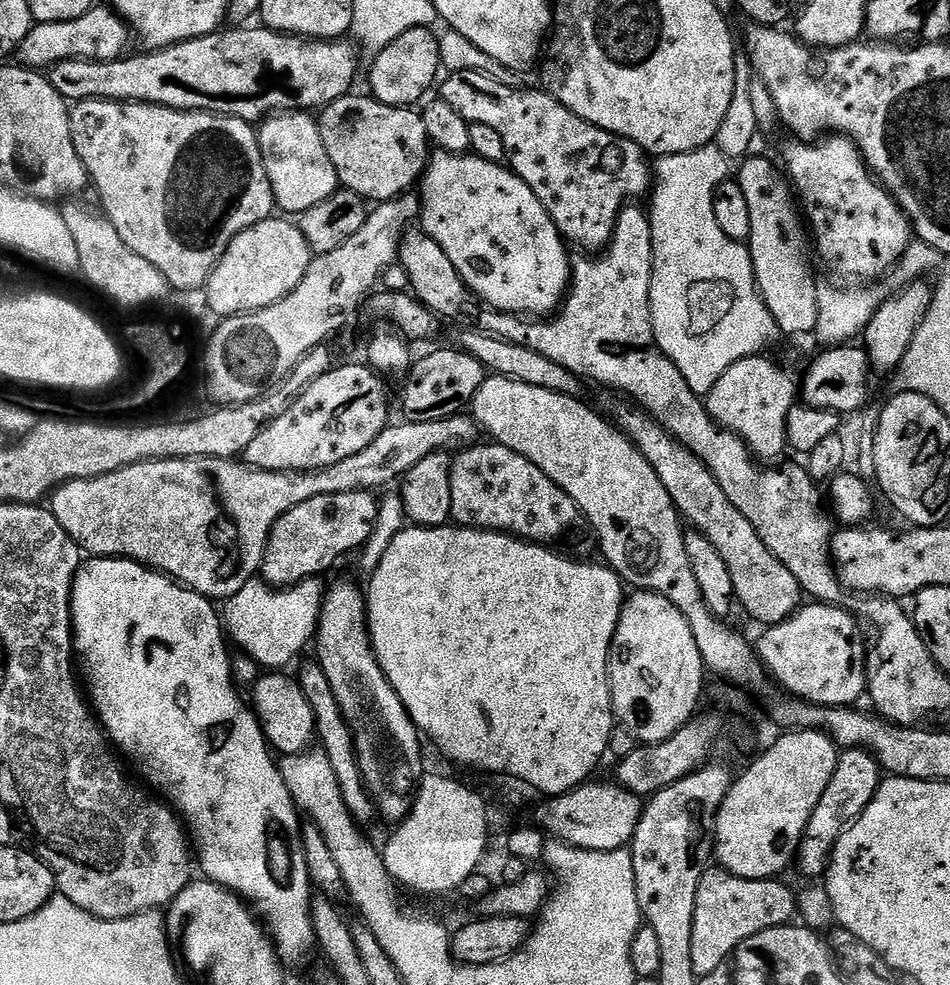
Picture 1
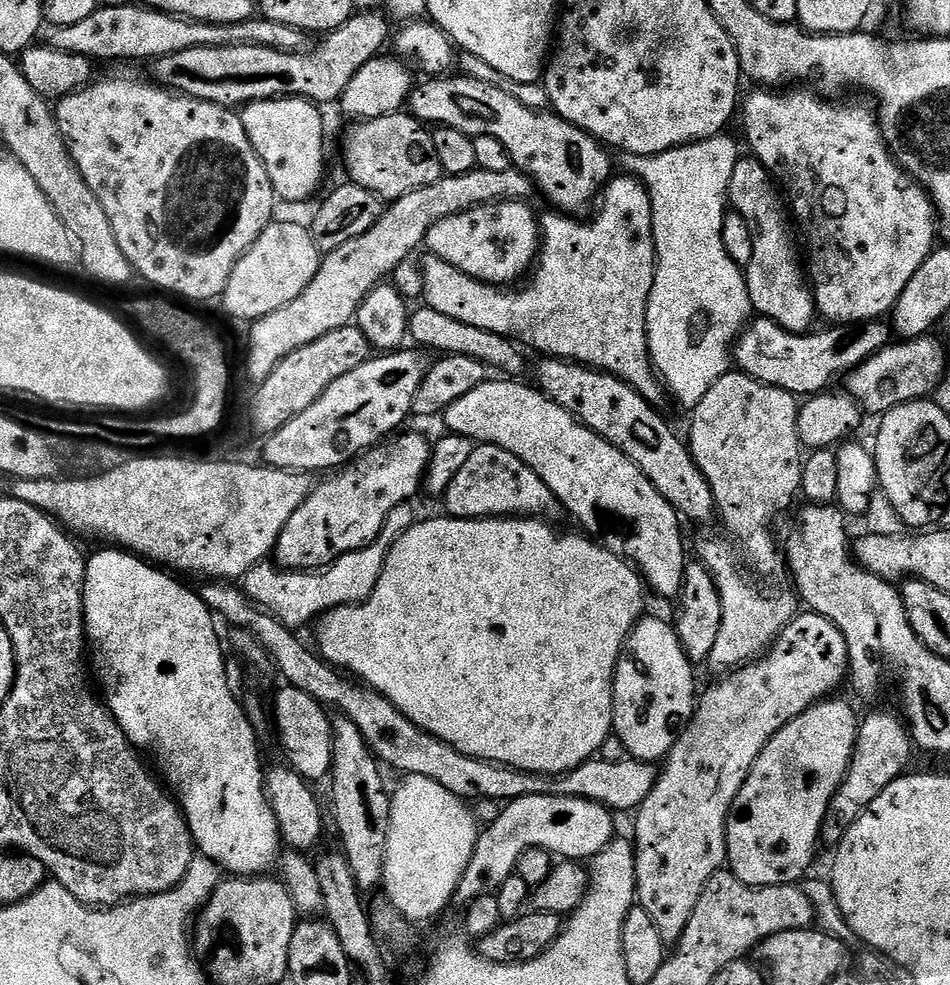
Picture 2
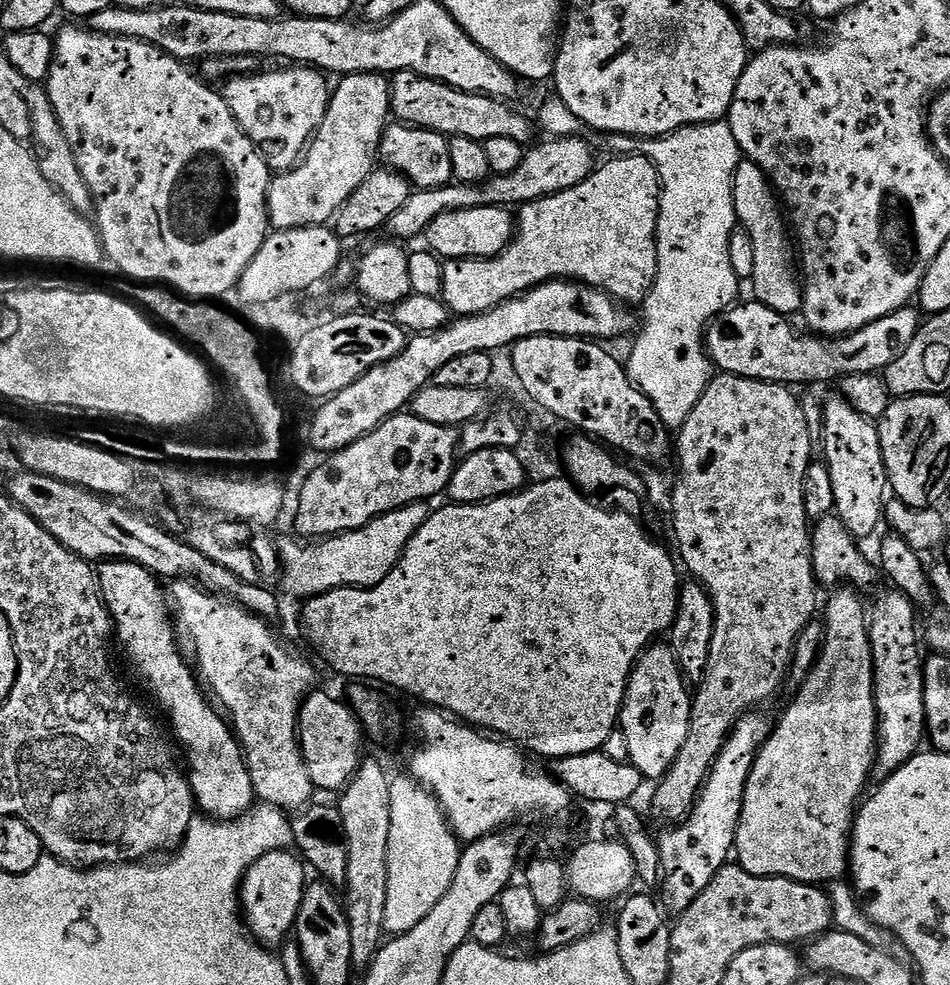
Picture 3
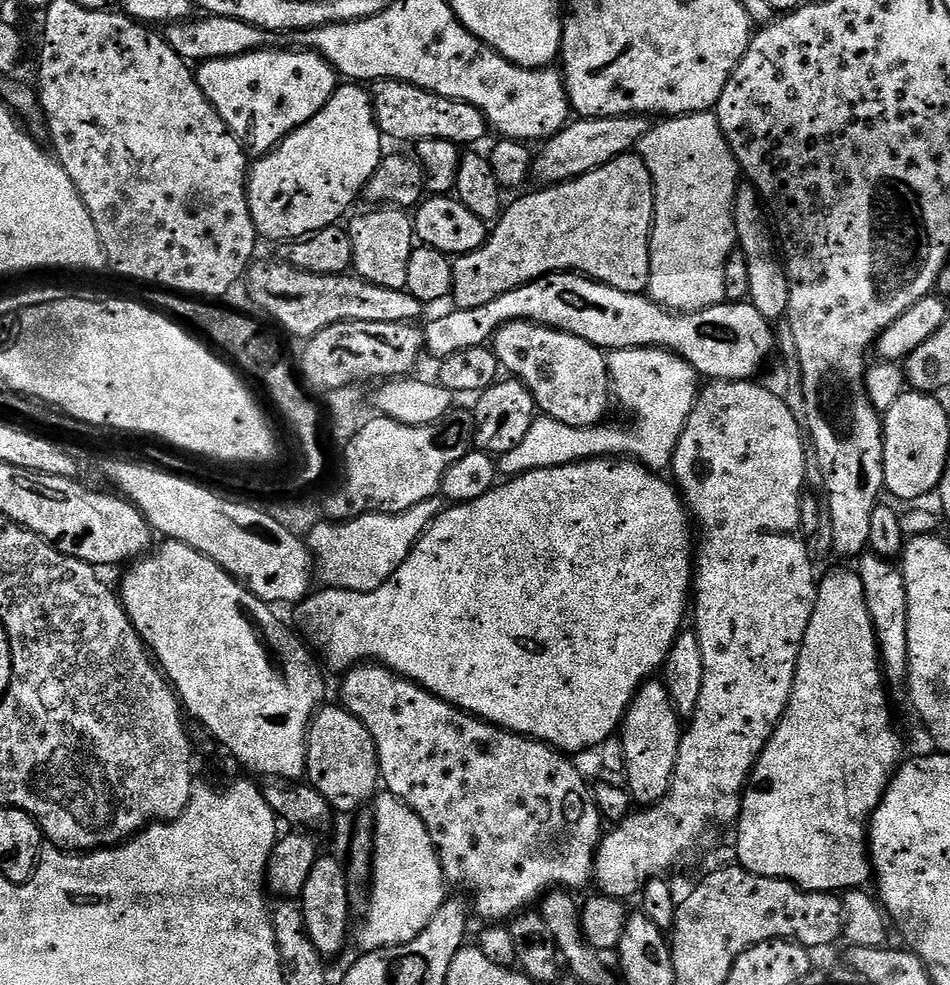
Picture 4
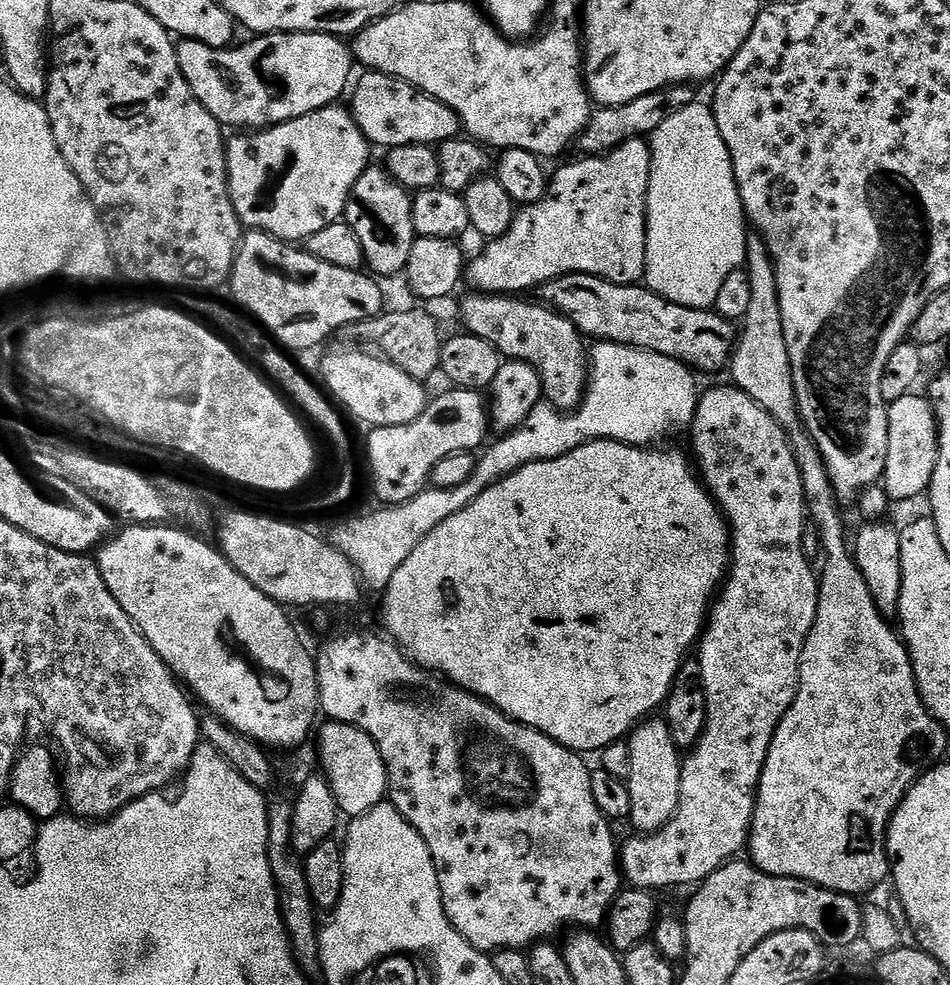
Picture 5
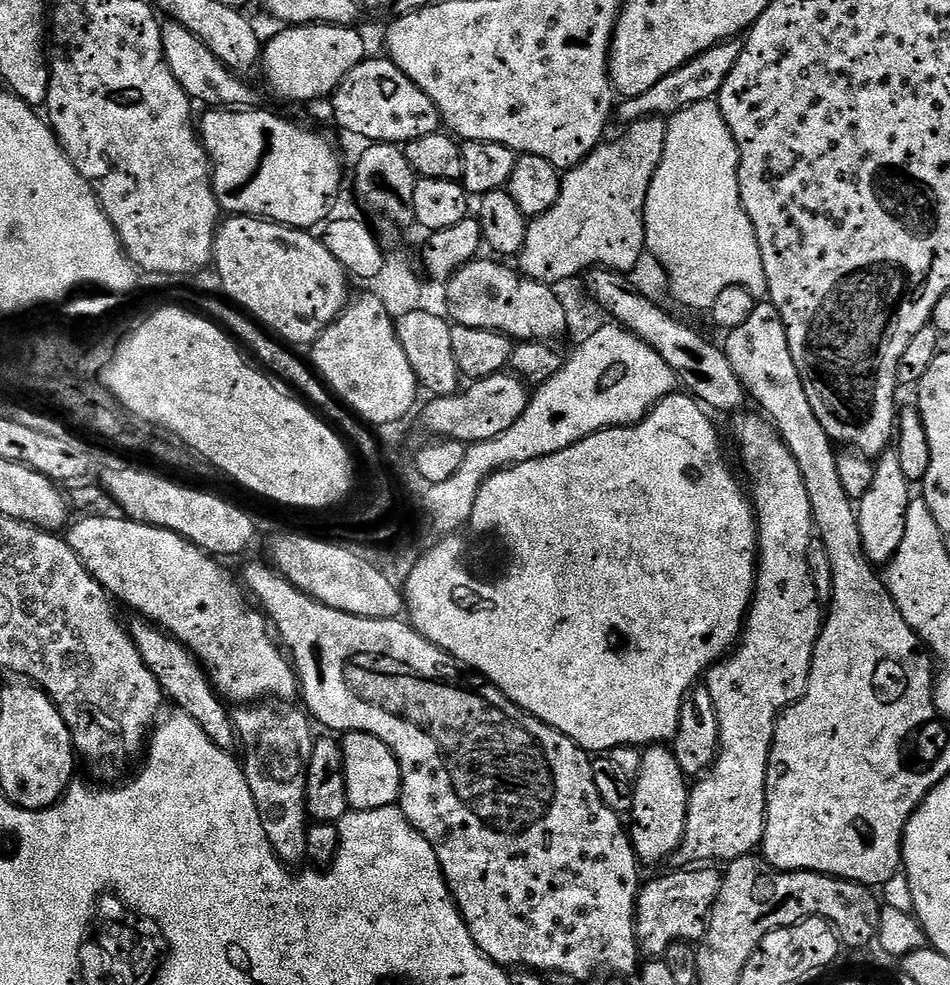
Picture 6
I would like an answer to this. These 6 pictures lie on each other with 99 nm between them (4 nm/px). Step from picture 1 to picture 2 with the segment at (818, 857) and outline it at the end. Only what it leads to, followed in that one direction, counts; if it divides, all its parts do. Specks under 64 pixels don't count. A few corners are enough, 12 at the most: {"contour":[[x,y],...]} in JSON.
{"contour":[[903,715],[860,720],[848,773],[820,831],[840,845],[870,802],[909,771]]}

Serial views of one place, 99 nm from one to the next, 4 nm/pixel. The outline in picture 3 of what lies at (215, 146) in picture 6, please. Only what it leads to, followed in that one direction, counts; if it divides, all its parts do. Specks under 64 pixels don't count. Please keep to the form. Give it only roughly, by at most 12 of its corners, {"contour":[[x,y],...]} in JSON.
{"contour":[[345,76],[290,171],[273,229],[324,226],[377,167],[390,80]]}

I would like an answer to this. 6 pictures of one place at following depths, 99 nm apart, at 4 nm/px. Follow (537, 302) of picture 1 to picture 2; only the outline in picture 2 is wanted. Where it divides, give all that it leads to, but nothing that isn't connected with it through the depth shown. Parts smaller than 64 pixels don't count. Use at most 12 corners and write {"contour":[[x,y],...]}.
{"contour":[[519,200],[482,204],[428,231],[427,251],[511,285],[542,243]]}

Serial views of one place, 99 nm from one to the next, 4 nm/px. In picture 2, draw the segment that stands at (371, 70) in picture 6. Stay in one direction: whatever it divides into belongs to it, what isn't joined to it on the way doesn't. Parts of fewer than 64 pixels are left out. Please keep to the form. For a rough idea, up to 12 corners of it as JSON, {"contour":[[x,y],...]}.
{"contour":[[463,74],[417,83],[428,126],[493,136],[553,209],[580,214],[609,149]]}

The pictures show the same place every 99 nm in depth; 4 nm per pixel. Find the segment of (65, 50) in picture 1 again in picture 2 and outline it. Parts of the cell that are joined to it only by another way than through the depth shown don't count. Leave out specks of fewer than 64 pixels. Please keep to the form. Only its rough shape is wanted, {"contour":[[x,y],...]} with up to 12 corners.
{"contour":[[130,2],[56,28],[55,47],[93,61],[202,46],[295,52],[305,33],[253,18],[209,24]]}

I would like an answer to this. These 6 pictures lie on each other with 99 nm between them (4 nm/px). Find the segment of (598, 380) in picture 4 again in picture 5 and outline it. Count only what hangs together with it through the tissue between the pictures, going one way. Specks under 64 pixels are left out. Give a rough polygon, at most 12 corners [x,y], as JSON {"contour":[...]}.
{"contour":[[471,294],[463,331],[534,366],[567,414],[588,389],[582,333],[555,308]]}

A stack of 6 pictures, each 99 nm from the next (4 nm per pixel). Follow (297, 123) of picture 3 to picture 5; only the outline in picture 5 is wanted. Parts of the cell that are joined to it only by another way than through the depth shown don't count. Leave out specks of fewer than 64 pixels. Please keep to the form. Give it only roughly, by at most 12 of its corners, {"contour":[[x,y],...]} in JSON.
{"contour":[[325,32],[176,44],[194,98],[228,130],[335,105],[351,47]]}

